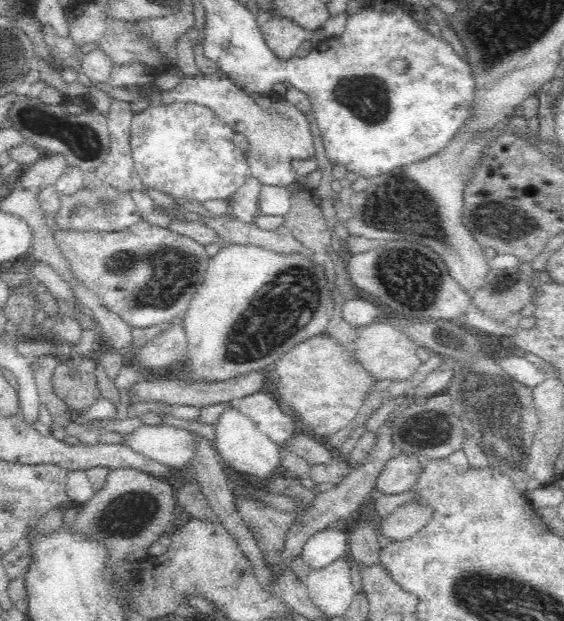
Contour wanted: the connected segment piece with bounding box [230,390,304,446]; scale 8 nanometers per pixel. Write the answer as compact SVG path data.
M260 390L246 398L232 400L230 406L236 406L240 412L244 412L248 420L252 420L256 428L270 436L270 440L274 440L278 446L282 446L282 442L292 432L304 432L298 426L294 414L290 414L268 390Z

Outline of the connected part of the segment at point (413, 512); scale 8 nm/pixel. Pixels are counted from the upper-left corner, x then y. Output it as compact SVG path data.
M420 504L398 506L388 518L378 518L380 534L390 538L392 542L410 540L422 526L428 524L432 512L434 510L430 506L420 506Z

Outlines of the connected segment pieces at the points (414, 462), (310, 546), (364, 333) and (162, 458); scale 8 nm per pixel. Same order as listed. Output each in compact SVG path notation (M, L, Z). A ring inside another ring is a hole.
M394 454L378 474L376 490L382 490L382 494L408 492L416 484L424 464L426 460L418 460L414 454Z
M328 526L320 532L316 532L304 546L302 550L302 558L306 560L306 564L316 570L316 568L324 568L328 564L332 564L338 558L348 556L350 546L348 546L348 530L346 528L334 528Z
M376 320L370 326L364 326L354 342L354 352L358 362L368 370L374 372L378 378L408 378L416 372L416 368L422 364L418 358L418 344L412 342L404 332L400 332L396 326L386 324L382 320Z
M142 426L132 432L124 444L166 468L180 470L194 458L198 436L200 434L192 430L176 426Z

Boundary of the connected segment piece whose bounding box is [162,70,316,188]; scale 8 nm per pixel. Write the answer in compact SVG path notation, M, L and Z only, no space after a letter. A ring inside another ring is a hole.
M222 70L216 74L198 74L186 76L176 84L172 90L164 92L162 104L176 104L176 102L192 102L208 106L218 118L222 118L228 126L234 128L236 134L244 134L250 142L248 150L248 164L250 164L250 178L256 178L262 186L284 186L288 188L296 182L296 162L314 160L314 138L308 126L306 114L302 114L294 104L286 98L278 96L276 92L268 92L262 96L248 96L242 92Z

